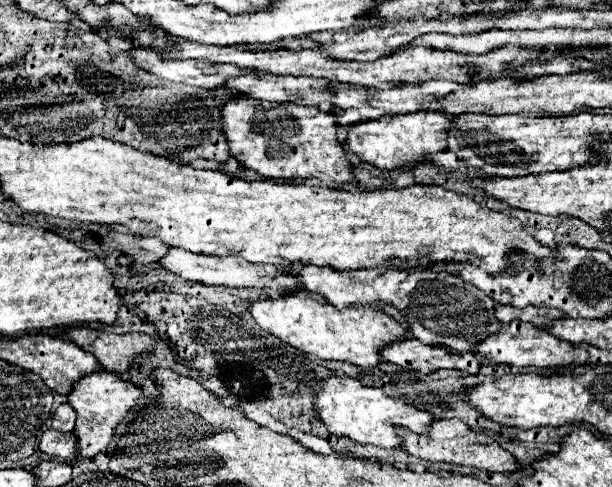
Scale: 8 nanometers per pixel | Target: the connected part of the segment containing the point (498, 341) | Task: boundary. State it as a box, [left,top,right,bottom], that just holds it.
[472,320,588,368]

